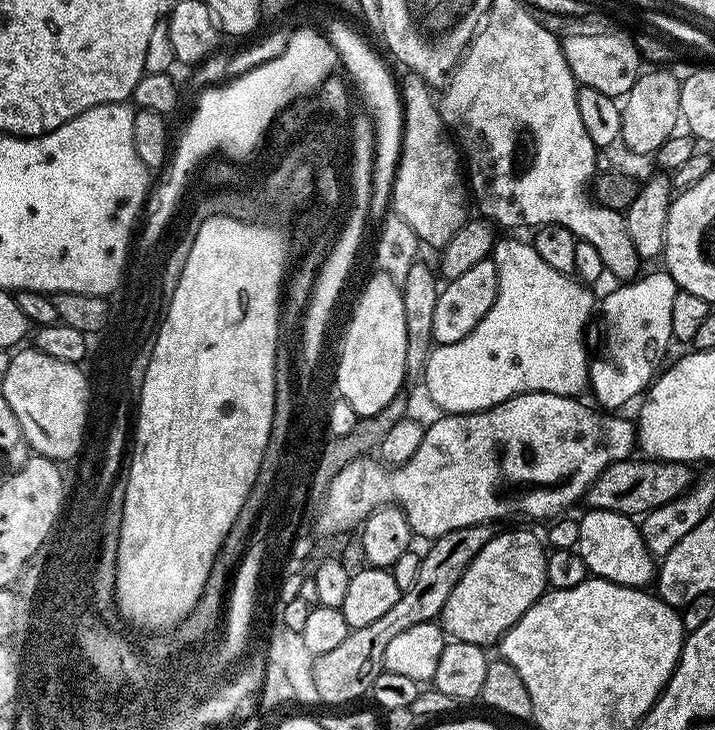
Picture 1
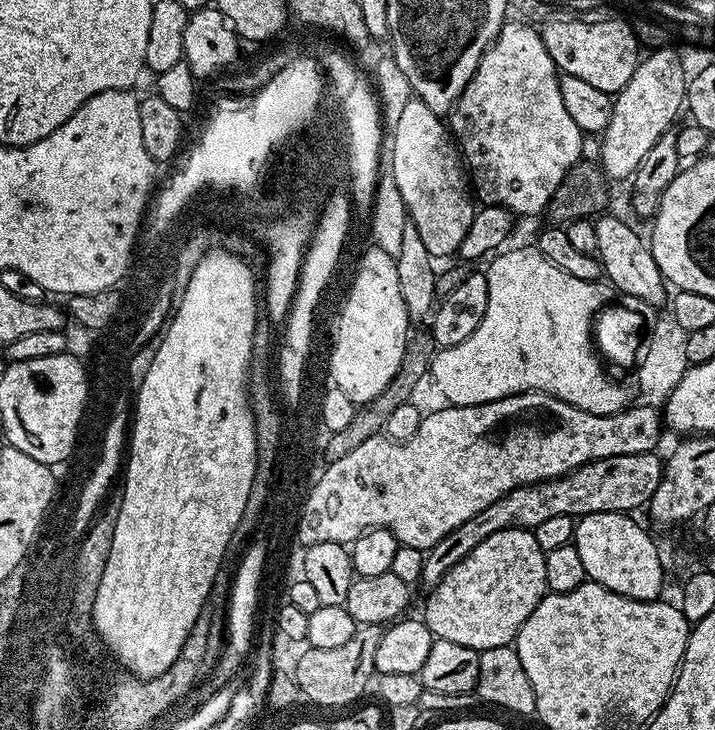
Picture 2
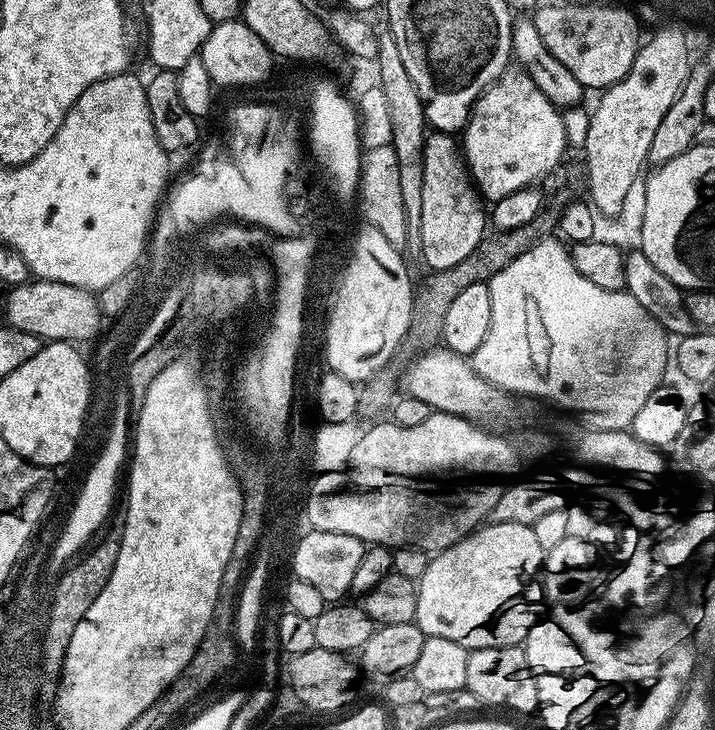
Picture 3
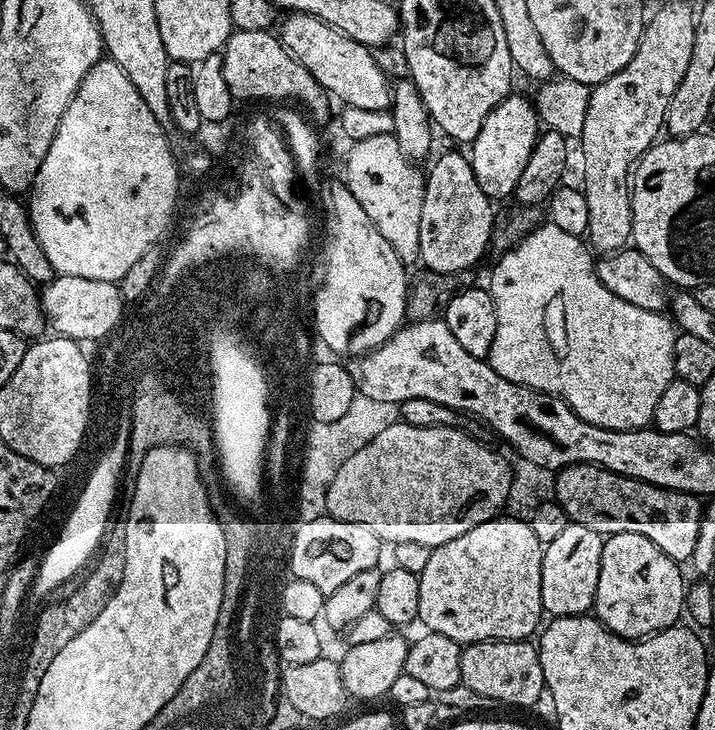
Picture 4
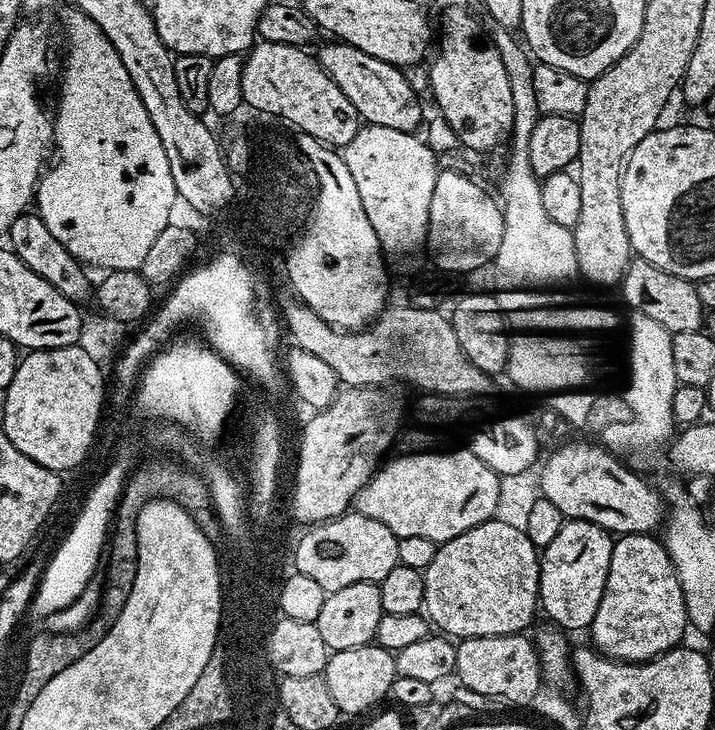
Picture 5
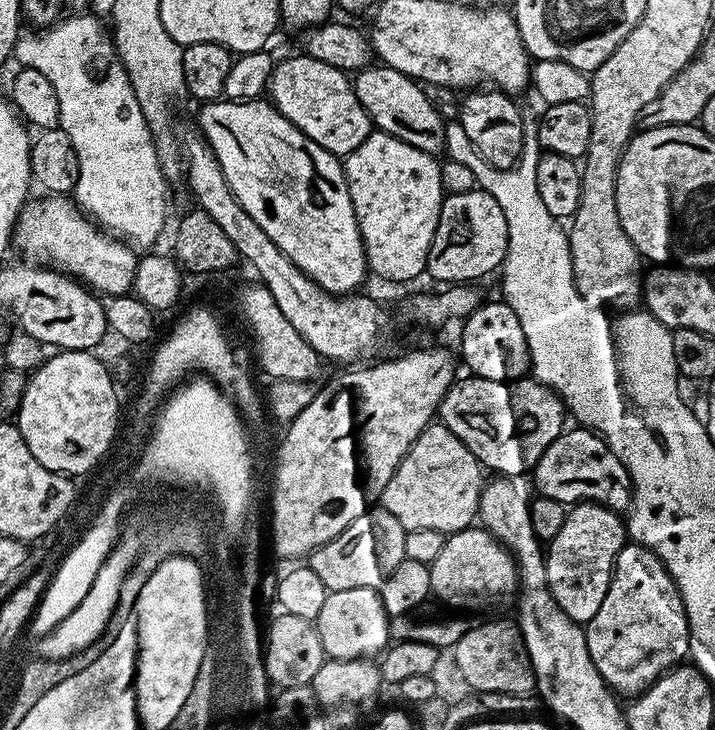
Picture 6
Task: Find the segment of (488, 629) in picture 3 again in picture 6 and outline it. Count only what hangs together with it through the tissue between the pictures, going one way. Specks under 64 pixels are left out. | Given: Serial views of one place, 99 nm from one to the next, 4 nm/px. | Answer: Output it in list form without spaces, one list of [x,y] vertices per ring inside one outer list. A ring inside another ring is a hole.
[[[469,526],[461,532],[453,532],[447,537],[438,553],[438,558],[430,566],[430,582],[432,583],[432,596],[435,599],[445,600],[452,608],[492,608],[503,600],[511,601],[518,592],[518,577],[516,562],[508,553],[504,545],[486,531],[483,526]]]

